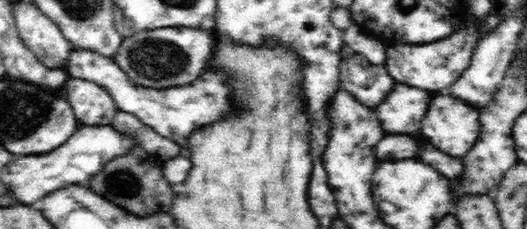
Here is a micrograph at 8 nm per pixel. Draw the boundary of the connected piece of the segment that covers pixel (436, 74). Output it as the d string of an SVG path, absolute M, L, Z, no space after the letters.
M466 20L462 21L461 27L456 29L445 39L427 43L427 45L395 45L387 51L385 67L389 75L397 83L407 83L411 87L427 89L427 91L437 91L443 87L449 87L459 79L459 75L470 66L474 48L481 41L481 32L477 34L471 30L471 26L466 25Z

